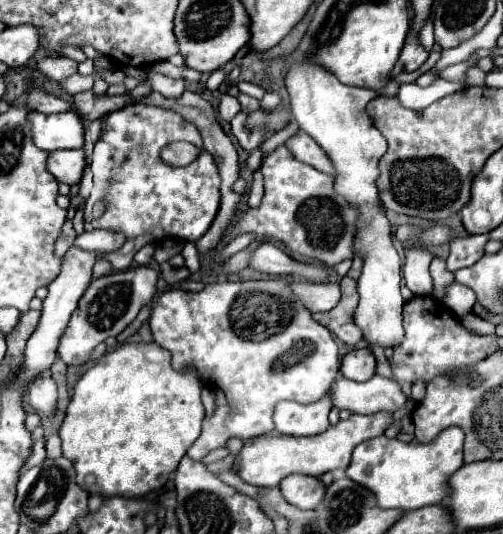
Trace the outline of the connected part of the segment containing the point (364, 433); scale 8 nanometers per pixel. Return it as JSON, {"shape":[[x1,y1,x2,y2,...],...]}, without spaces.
{"shape":[[377,412,371,416,351,414,349,420,339,420,337,426,325,430,323,434,311,436,311,438,295,438,295,436,257,436,251,440,245,440,241,452,239,452,239,466,237,474,243,482,253,486,277,486,285,476,289,474,307,474,307,476,321,476,323,472,331,470,345,470,351,460,351,452,357,444,381,436,389,426,393,418,389,412]]}

